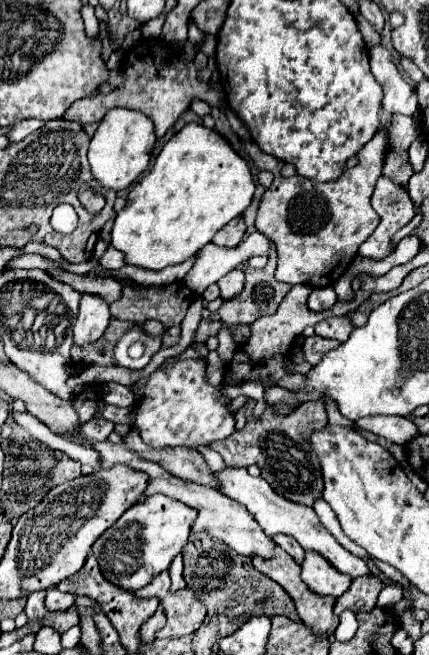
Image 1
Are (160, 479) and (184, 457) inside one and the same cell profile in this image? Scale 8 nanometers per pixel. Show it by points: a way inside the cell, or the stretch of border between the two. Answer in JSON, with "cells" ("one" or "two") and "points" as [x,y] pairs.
{"cells":"two","points":[[122,441],[126,444],[127,448],[136,452],[141,458],[160,464],[172,475],[178,476],[183,480],[191,480],[191,482],[218,489]]}

